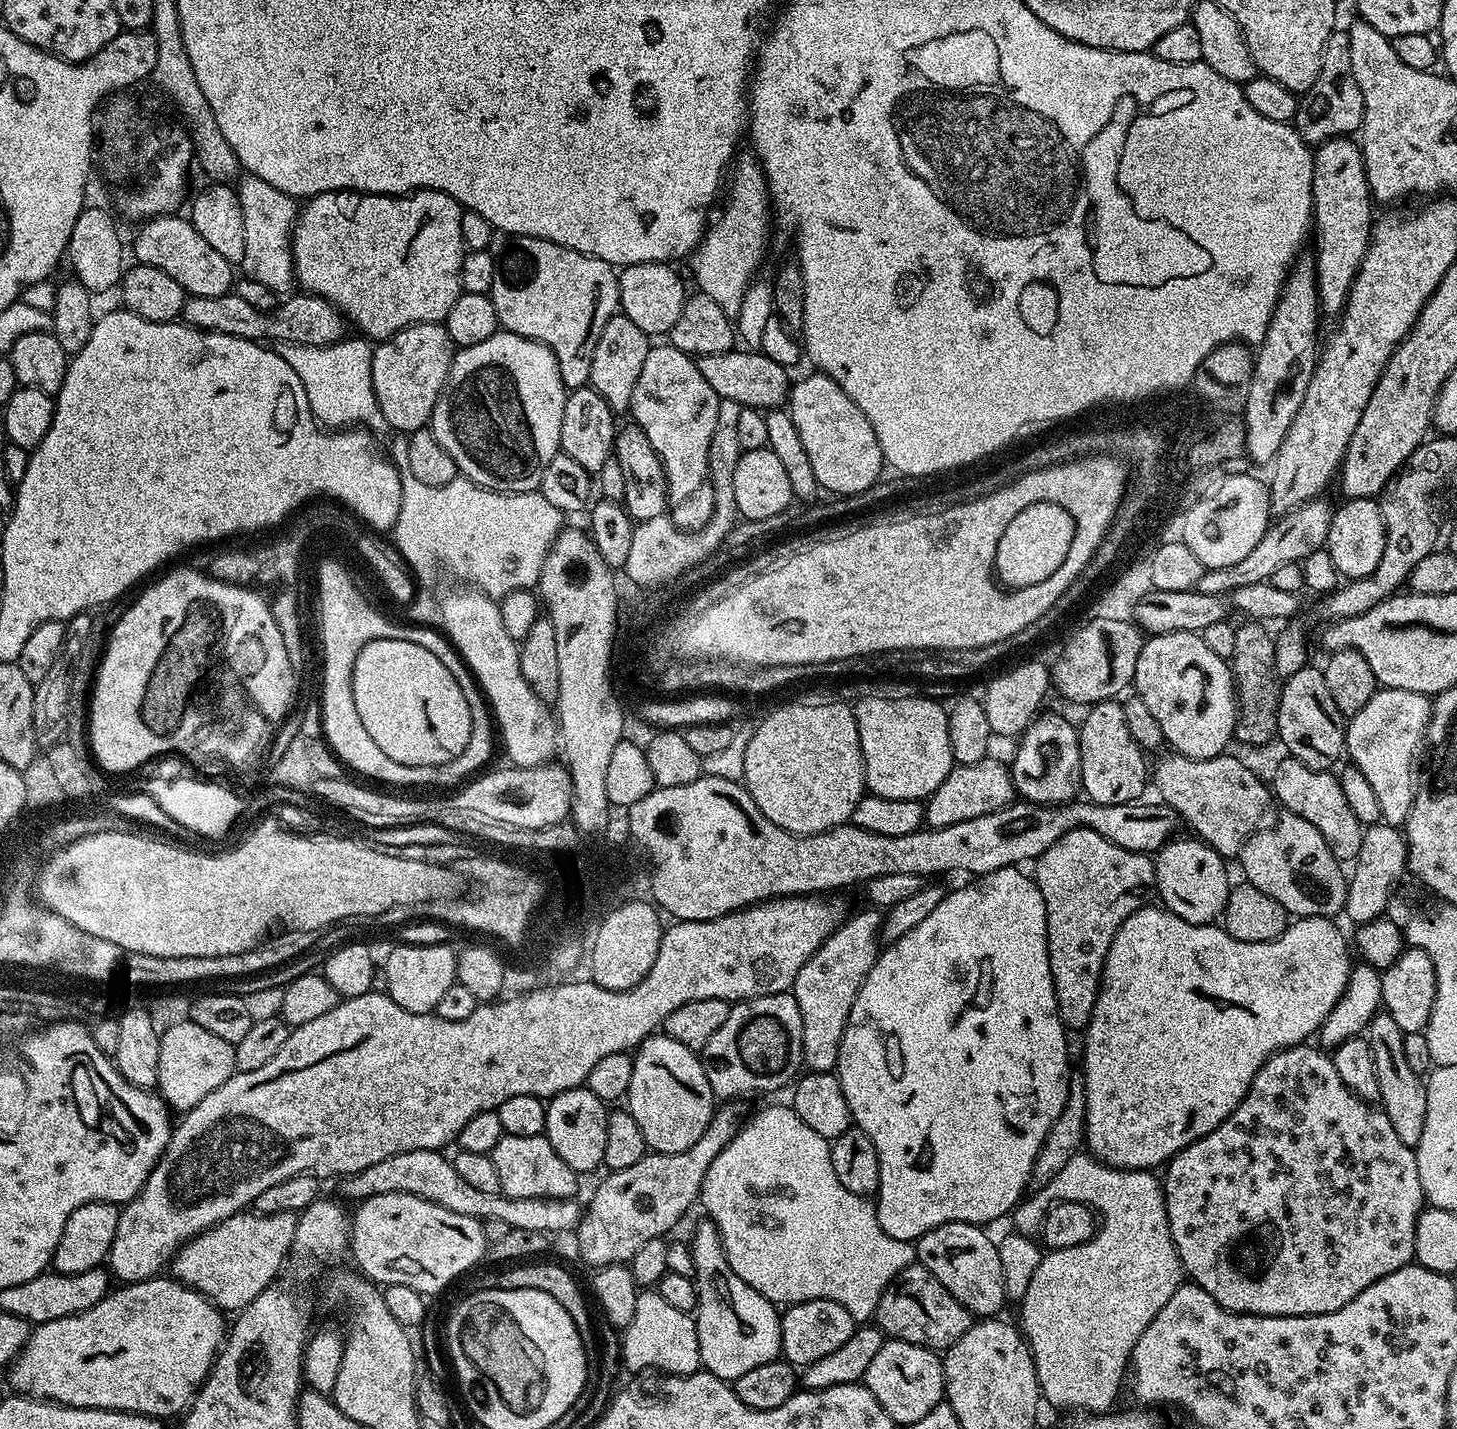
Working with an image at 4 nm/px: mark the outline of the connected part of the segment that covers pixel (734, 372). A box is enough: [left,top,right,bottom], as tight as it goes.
[695,350,790,410]

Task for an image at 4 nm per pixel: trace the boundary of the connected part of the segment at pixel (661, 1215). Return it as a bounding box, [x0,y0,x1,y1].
[574,1102,745,1269]

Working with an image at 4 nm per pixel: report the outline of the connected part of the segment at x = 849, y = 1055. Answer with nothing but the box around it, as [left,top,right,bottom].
[834,867,1070,1242]

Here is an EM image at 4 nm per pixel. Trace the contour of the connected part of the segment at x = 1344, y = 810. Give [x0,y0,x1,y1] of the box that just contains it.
[1270,758,1365,862]

